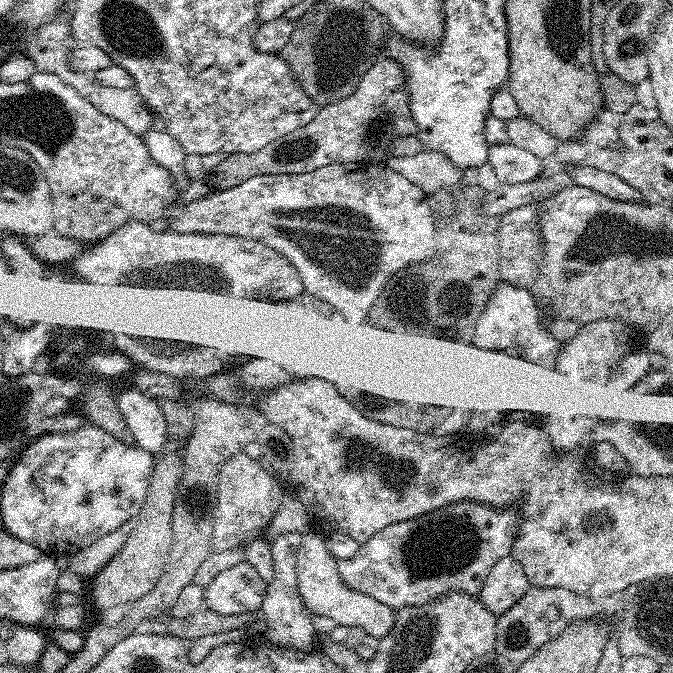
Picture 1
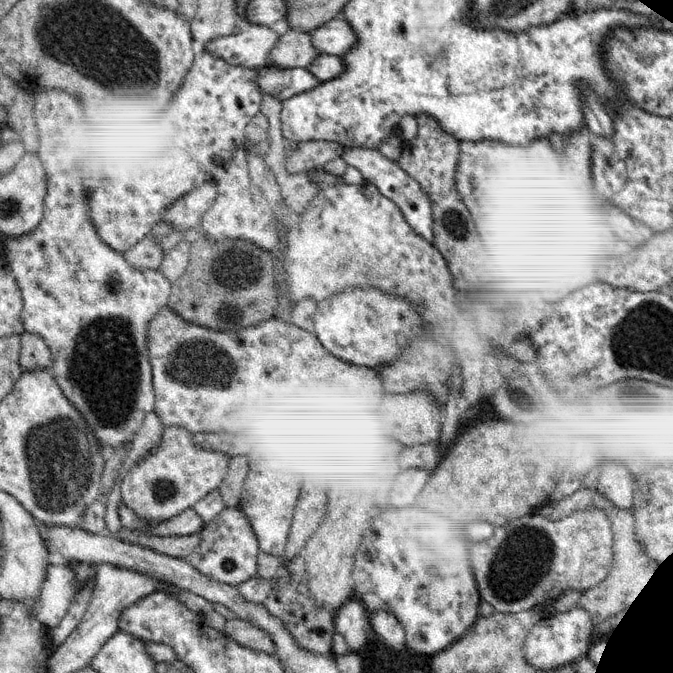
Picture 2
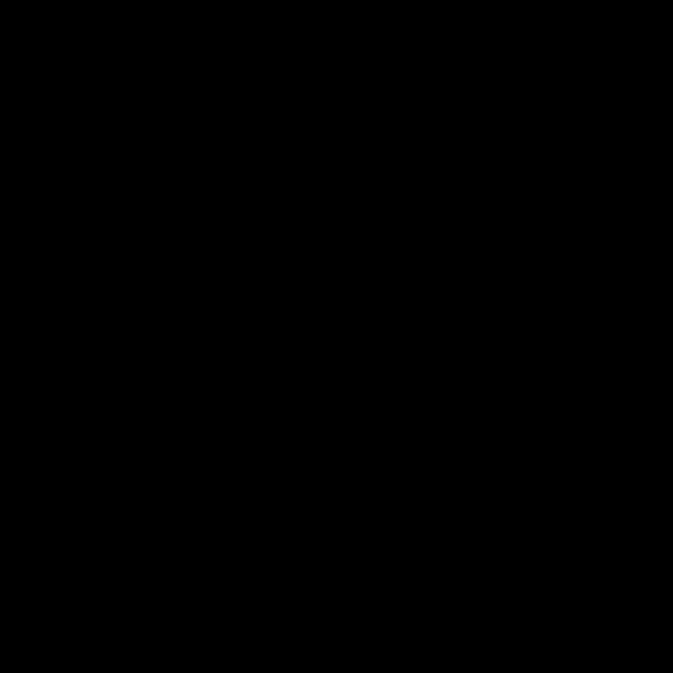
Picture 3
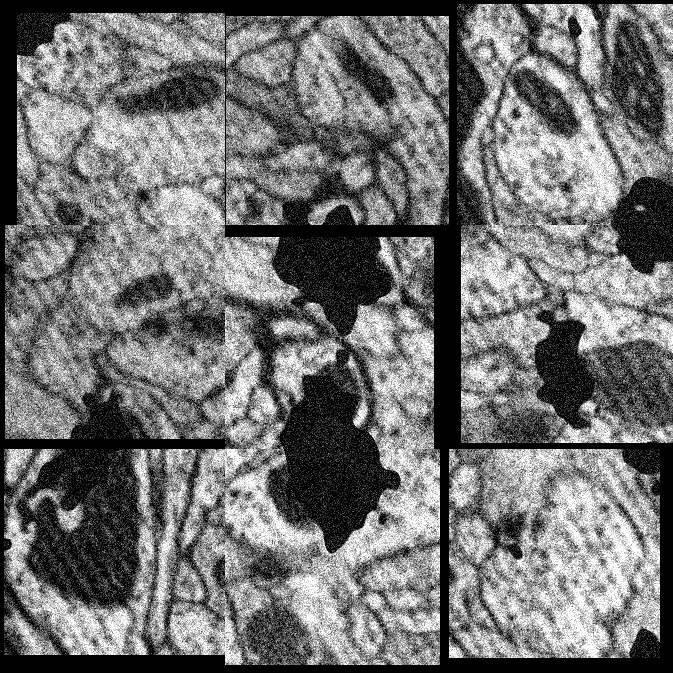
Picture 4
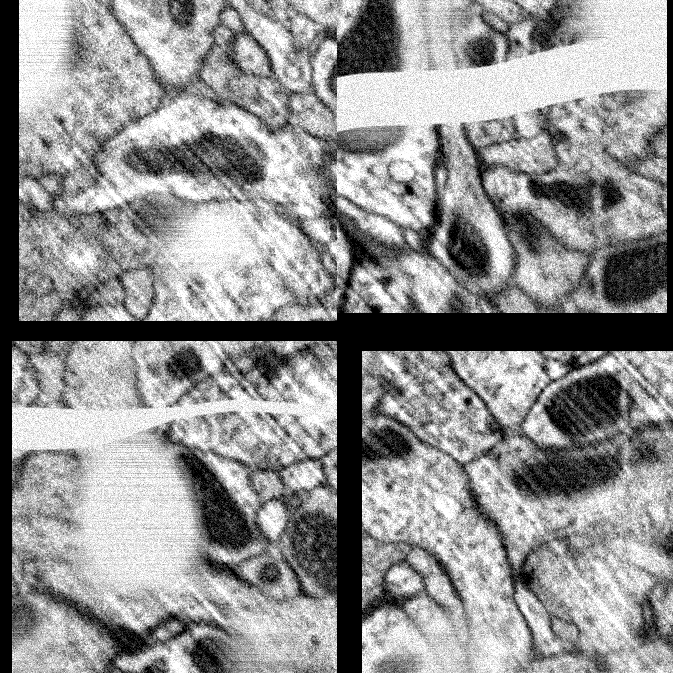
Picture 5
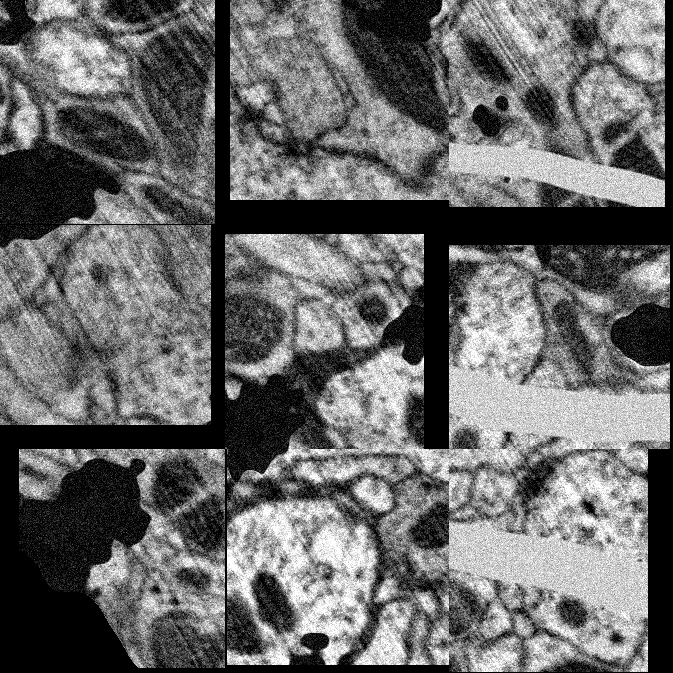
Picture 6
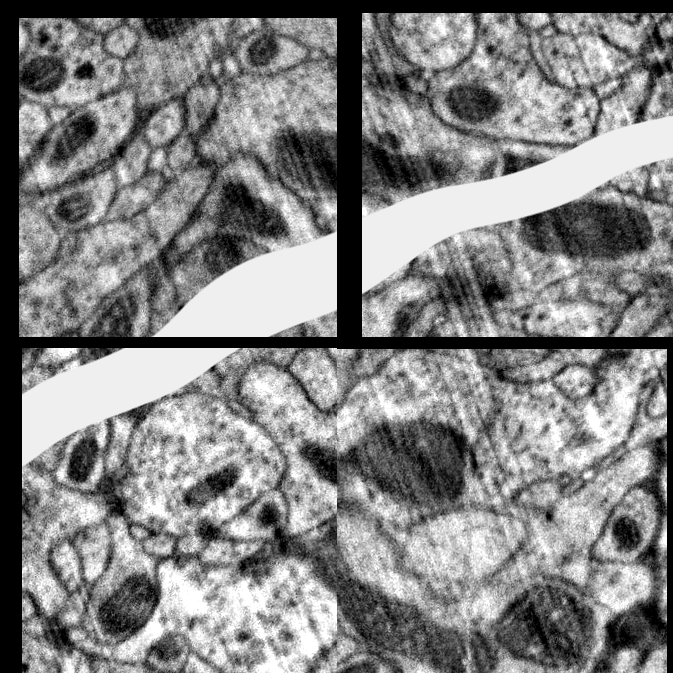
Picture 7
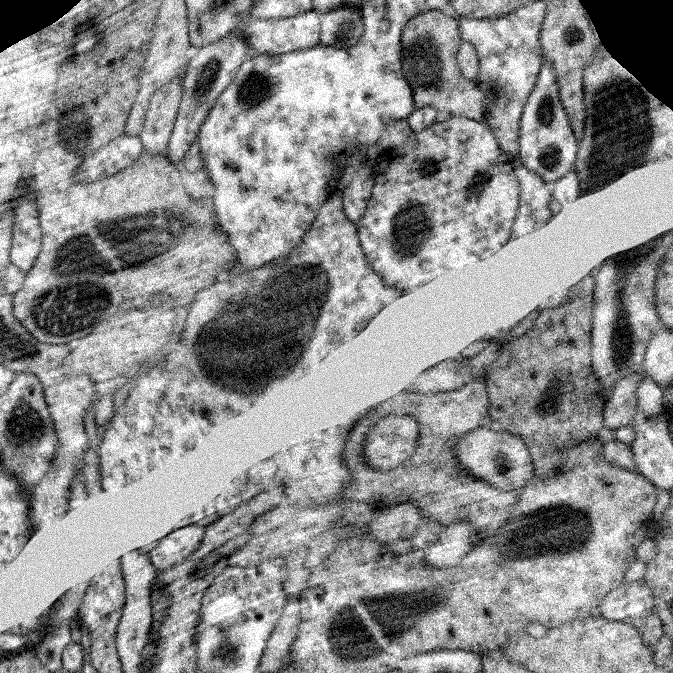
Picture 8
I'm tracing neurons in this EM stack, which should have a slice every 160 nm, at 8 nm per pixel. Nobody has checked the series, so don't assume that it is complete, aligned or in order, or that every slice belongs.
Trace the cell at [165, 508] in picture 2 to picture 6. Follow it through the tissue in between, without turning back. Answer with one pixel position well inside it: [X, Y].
[500, 331]

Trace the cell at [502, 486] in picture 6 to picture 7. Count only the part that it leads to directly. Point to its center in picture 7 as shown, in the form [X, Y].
[92, 546]

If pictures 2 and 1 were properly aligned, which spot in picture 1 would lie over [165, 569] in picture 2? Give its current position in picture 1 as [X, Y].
[272, 645]

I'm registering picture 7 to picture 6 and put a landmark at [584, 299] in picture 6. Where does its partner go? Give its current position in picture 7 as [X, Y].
[244, 244]

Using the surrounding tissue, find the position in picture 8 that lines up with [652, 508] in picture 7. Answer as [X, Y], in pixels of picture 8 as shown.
[18, 445]

